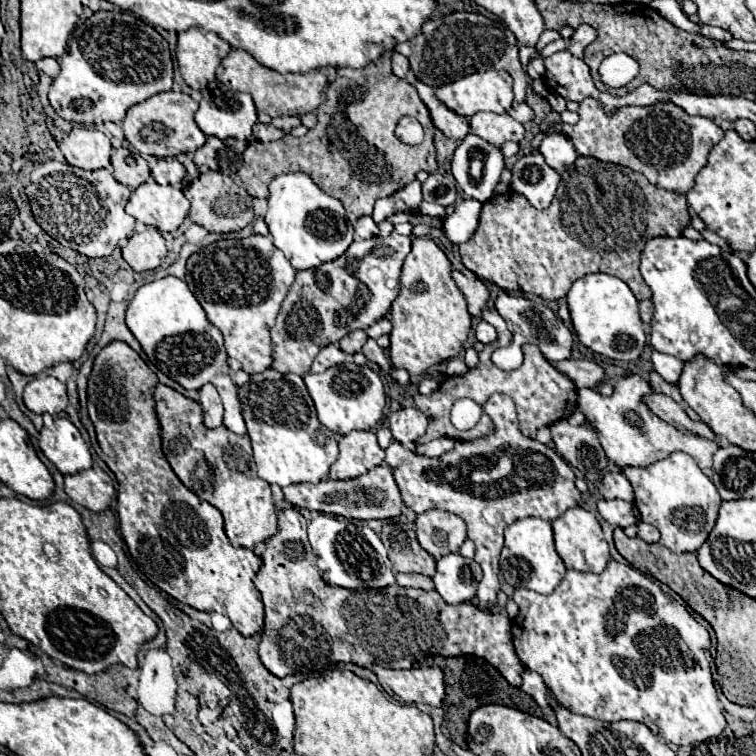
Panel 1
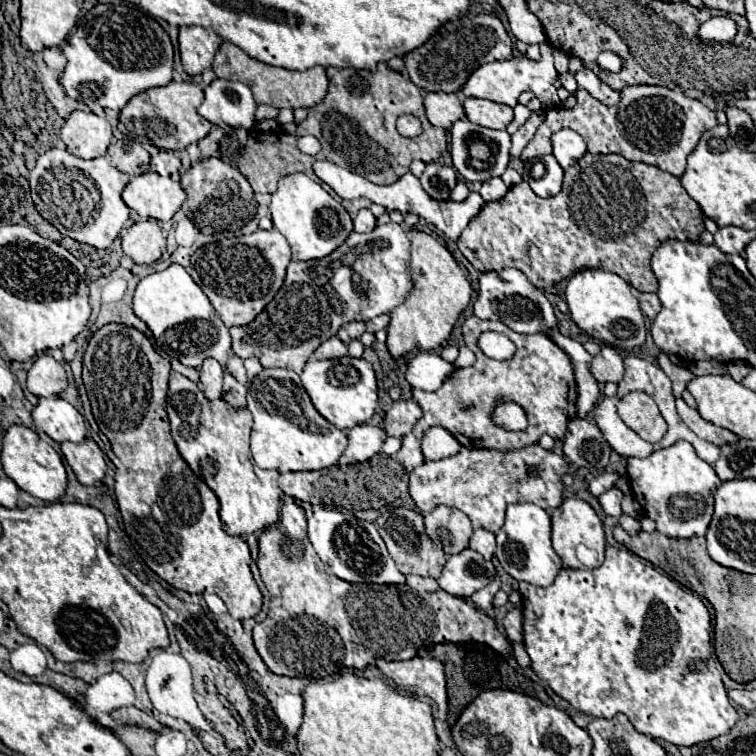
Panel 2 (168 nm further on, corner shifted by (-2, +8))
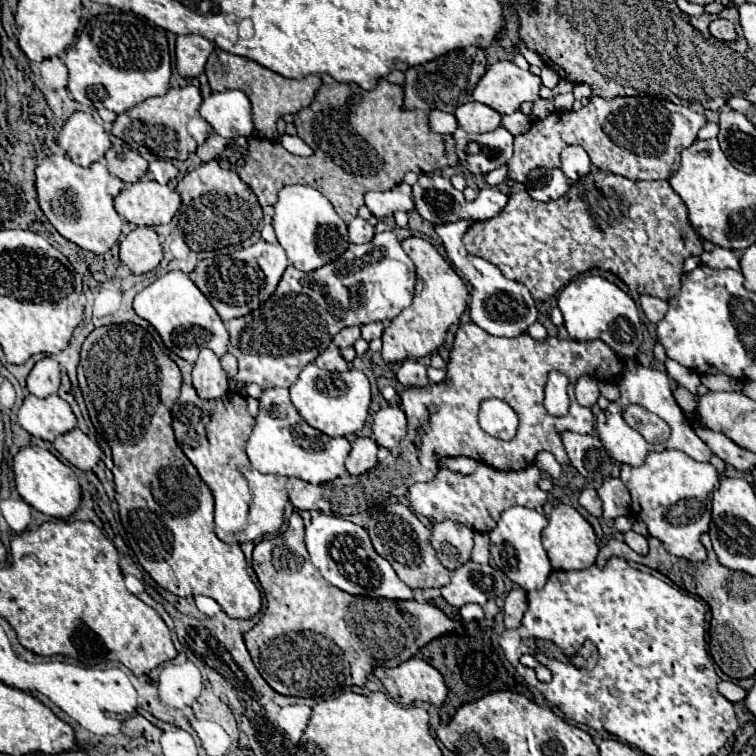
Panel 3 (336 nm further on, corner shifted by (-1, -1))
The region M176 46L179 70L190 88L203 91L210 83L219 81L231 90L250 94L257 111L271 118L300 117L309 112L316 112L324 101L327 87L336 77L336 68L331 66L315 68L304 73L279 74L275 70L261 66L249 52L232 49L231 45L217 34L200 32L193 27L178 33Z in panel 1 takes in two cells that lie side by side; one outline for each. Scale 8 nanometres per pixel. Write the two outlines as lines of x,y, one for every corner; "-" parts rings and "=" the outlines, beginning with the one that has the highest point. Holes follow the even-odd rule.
189,28
186,31
178,33
177,39
177,62
179,70
185,83
195,90
203,91
206,86
216,81
216,70
221,64
221,60
231,52
232,48
229,43
225,42
211,32
200,32
199,29
=
232,49
216,70
216,81
236,92
250,94
258,112
271,118
280,116
303,116
316,112
324,101
326,89
335,80
336,68
331,66
315,68
304,73
279,74
275,70
261,66
249,52

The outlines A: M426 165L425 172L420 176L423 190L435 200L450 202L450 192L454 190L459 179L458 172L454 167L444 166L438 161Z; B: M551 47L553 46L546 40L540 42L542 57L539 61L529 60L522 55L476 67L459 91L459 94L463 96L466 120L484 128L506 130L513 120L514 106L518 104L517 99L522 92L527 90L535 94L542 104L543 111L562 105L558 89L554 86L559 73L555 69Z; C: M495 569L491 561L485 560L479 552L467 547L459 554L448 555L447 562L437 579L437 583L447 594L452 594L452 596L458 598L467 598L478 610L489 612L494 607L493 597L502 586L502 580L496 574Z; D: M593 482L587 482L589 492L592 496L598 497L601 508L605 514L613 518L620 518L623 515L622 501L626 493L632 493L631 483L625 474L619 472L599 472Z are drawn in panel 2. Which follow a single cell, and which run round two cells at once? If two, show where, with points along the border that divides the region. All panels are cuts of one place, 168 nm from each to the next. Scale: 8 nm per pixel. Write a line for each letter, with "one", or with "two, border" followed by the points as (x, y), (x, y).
A: one
B: two, border (463, 97), (480, 97), (513, 107)
C: two, border (496, 574), (483, 586), (469, 599)
D: two, border (624, 494), (617, 487), (612, 487), (597, 496)

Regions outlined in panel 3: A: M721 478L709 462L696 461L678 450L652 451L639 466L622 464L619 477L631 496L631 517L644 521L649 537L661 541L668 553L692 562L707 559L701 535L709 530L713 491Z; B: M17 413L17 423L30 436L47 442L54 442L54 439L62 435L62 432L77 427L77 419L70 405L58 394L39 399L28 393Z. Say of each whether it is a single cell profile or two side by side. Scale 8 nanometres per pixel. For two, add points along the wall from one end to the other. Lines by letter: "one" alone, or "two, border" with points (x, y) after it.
A: one
B: one

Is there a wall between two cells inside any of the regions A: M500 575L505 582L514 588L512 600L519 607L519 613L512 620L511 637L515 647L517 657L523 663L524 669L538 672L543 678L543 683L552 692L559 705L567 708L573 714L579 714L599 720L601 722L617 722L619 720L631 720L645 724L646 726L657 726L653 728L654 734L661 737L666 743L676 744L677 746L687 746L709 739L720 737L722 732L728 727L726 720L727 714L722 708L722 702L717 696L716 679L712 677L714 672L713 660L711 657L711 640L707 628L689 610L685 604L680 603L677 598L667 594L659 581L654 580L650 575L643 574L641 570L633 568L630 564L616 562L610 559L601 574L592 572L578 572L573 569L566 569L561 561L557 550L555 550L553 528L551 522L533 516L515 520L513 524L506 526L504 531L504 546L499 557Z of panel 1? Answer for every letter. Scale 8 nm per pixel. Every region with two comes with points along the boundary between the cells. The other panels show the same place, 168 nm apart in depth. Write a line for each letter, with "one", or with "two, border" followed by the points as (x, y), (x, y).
A: two, border (566, 569), (559, 583), (548, 594), (538, 593), (526, 587), (514, 588)

